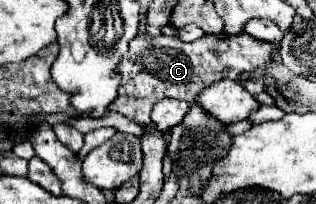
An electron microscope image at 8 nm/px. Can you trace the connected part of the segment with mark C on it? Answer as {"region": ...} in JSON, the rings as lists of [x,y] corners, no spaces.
{"region":[[[137,34],[129,42],[129,52],[121,58],[119,66],[115,68],[121,76],[119,94],[111,102],[107,110],[119,112],[133,120],[139,126],[147,126],[151,122],[153,106],[163,98],[179,98],[193,102],[195,94],[203,90],[203,86],[217,82],[221,78],[231,78],[243,84],[249,94],[263,92],[263,70],[271,60],[271,52],[277,44],[261,42],[251,38],[249,34],[237,36],[215,36],[205,34],[195,42],[181,42],[175,36],[149,36]]]}

